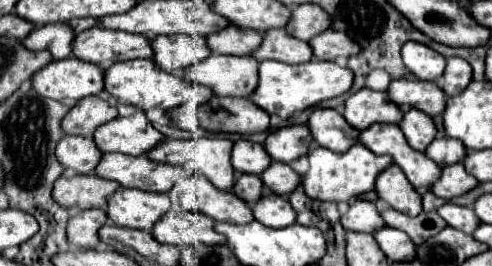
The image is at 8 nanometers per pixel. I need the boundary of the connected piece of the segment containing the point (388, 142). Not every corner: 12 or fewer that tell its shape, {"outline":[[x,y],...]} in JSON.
{"outline":[[374,123],[358,143],[390,155],[416,189],[442,169],[412,149],[398,125]]}

